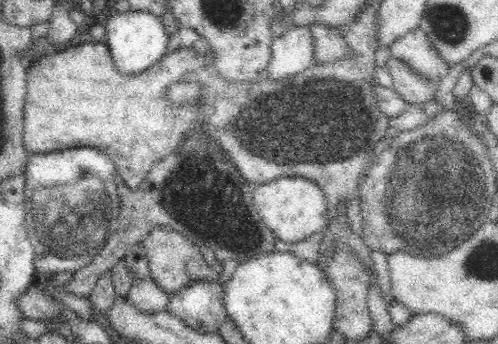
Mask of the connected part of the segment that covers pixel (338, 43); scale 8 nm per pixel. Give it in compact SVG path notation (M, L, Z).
M310 23L310 30L314 42L313 64L330 65L354 55L354 50L347 45L338 28Z

